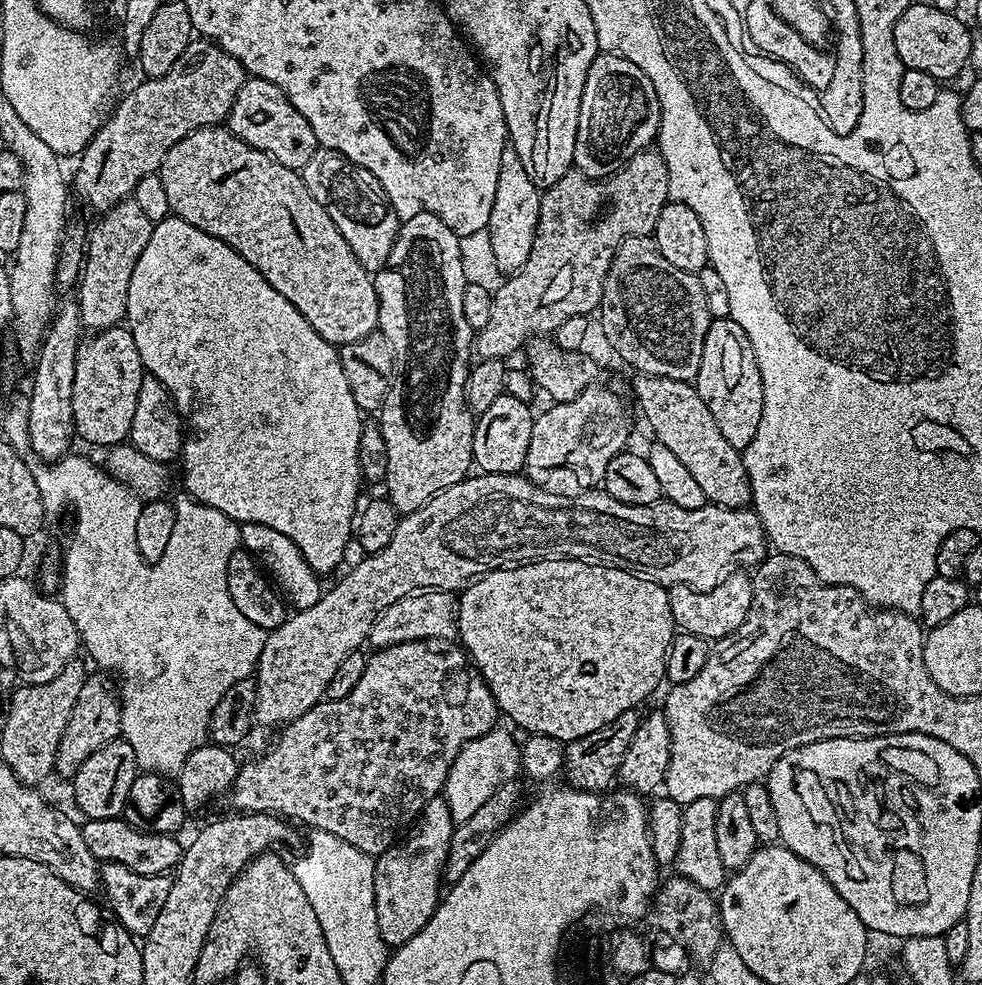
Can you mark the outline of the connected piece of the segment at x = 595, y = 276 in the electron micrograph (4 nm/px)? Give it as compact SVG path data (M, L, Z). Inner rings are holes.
M656 150L634 154L630 162L622 165L607 180L592 180L586 174L570 170L558 178L558 182L543 189L534 246L530 246L530 254L523 266L492 292L490 322L486 322L486 326L474 336L475 355L480 360L504 360L511 352L519 353L530 338L555 333L556 328L568 318L595 313L600 307L604 279L620 243L627 236L651 236L658 214L662 214L662 206L667 203L668 171L666 162Z

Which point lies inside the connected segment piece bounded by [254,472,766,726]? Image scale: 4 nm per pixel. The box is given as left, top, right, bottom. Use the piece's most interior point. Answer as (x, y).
(488, 521)

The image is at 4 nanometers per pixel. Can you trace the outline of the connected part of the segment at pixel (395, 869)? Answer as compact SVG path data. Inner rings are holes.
M443 795L435 796L420 811L410 836L375 857L374 892L379 934L390 948L405 944L429 921L442 894L443 870L456 821Z

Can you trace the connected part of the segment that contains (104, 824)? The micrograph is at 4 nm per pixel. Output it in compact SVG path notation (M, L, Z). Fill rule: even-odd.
M123 818L85 819L80 824L80 833L86 847L90 849L90 854L94 854L94 858L99 860L101 865L117 864L134 870L134 874L162 876L171 873L180 863L182 844L176 841L175 835L143 832L130 826Z

